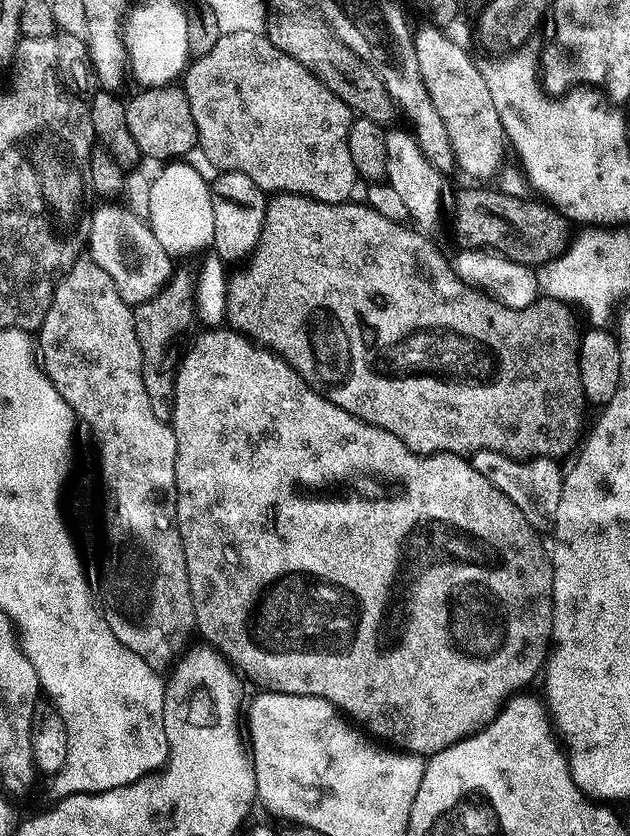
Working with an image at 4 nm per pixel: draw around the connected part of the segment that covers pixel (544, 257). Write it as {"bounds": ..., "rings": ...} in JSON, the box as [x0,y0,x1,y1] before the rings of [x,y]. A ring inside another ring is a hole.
{"bounds":[456,186,570,266],"rings":[[[492,186],[464,188],[456,200],[456,232],[468,246],[481,246],[502,253],[508,259],[531,266],[549,264],[557,260],[570,243],[570,221],[551,204],[524,200],[523,195],[512,196]]]}

